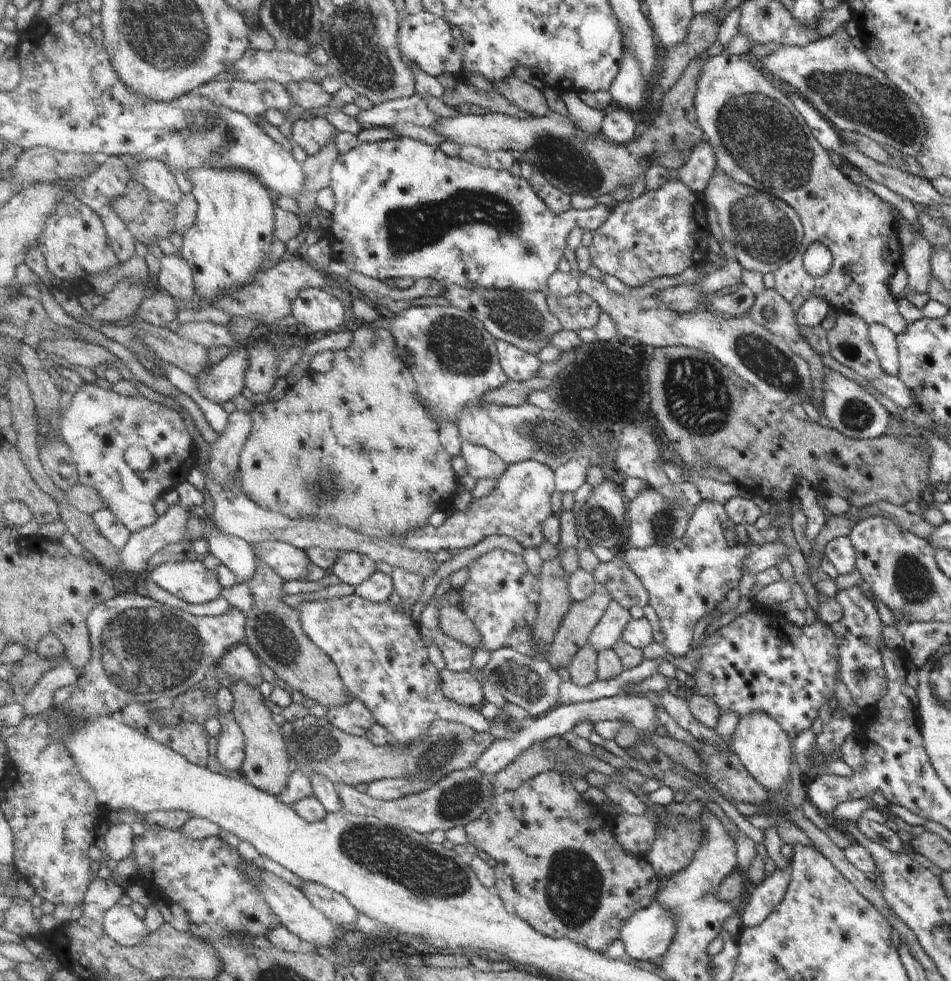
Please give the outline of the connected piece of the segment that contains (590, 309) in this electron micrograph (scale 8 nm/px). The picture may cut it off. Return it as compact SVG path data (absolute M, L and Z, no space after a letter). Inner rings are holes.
M580 290L577 294L561 298L548 296L547 300L551 312L559 318L566 331L593 329L599 322L602 308L586 292Z

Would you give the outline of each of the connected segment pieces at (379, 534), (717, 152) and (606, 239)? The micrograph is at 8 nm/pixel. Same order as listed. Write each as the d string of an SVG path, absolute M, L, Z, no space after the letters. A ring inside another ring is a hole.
M356 324L354 326L354 342L344 351L334 354L334 366L326 373L308 370L296 384L289 386L281 399L257 403L251 411L253 428L246 440L240 460L240 482L246 495L261 508L278 512L296 521L323 521L341 527L349 527L376 539L399 539L407 536L413 528L425 528L430 525L430 518L438 510L454 510L455 496L459 477L451 468L453 454L447 452L442 444L439 425L419 399L419 384L414 373L395 354L396 340L393 333L385 325Z
M721 54L703 58L703 72L697 84L695 108L699 126L713 151L715 170L723 172L737 184L781 199L799 217L803 236L795 254L772 272L774 292L787 302L795 295L803 296L804 300L819 298L825 300L835 311L855 314L867 326L881 324L895 335L903 332L906 324L897 312L897 304L887 286L887 280L901 266L902 250L897 238L896 221L891 215L891 209L895 208L867 188L853 184L840 170L833 167L826 150L811 136L809 128L793 108L791 101L760 70L741 60L739 55ZM814 242L825 246L831 254L831 266L821 276L809 276L801 266L803 252Z
M673 178L659 190L643 192L631 202L619 202L611 218L593 232L588 250L594 266L630 288L648 285L651 278L679 276L689 266L701 265L708 253L707 244L709 226L702 195Z

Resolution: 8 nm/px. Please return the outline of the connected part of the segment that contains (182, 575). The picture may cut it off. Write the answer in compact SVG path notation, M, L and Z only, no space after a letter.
M201 559L182 563L167 563L145 577L183 601L205 604L221 598L223 586L213 570L203 566Z

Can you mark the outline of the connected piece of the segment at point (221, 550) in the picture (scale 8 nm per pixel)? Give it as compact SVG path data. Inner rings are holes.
M207 526L204 539L208 544L208 553L228 566L236 574L239 583L248 583L255 576L257 555L251 543L237 536L223 534L215 526Z

